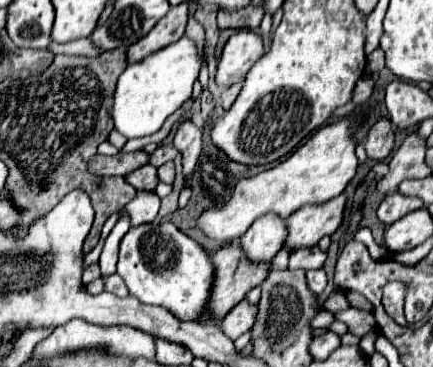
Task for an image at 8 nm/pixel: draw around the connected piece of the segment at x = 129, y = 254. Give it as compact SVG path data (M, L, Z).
M143 223L131 227L119 245L117 273L123 277L129 295L141 303L165 307L183 321L197 319L205 309L213 281L213 265L205 251L173 223Z

